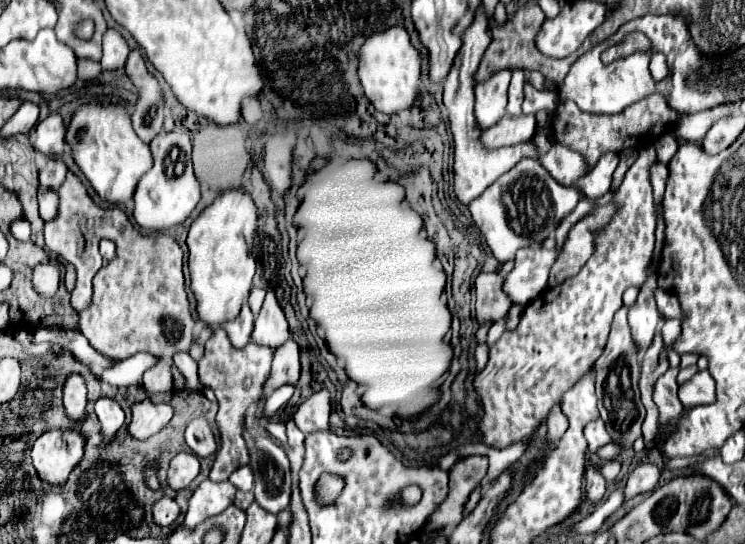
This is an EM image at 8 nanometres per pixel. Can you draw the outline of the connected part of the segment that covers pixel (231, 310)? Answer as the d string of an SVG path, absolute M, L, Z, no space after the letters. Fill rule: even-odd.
M231 189L219 193L189 227L187 247L191 291L197 297L197 313L207 327L217 329L223 321L235 319L249 297L255 275L255 259L251 259L243 229L257 229L257 217L259 211L251 195L245 189Z

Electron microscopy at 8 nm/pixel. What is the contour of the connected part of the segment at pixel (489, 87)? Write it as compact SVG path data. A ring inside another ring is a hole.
M499 69L487 81L475 85L475 117L483 129L493 127L505 115L509 81L511 69Z

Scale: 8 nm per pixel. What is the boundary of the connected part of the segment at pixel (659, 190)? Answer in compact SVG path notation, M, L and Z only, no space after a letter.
M655 161L653 167L651 167L651 185L653 185L655 203L659 203L659 201L663 199L663 185L665 185L665 181L667 181L667 175L669 175L667 165Z

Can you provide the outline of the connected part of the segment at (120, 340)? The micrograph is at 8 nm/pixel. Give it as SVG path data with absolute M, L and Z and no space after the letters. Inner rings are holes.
M67 175L65 183L59 189L59 197L61 197L61 215L55 221L45 223L45 247L47 251L75 266L77 285L75 291L71 293L71 305L75 311L81 311L77 325L79 331L89 339L89 345L97 353L113 361L123 361L140 351L153 353L157 357L155 375L141 377L143 389L147 391L148 399L153 393L171 391L173 355L179 351L189 351L195 329L195 319L191 317L189 311L185 279L181 271L183 259L181 247L171 235L141 235L139 231L133 229L133 225L129 223L127 215L121 209L97 207L93 199L87 195L83 183L75 175ZM96 233L115 241L117 245L117 257L109 261L107 267L101 267L99 241L94 241ZM85 238L95 243L85 243L87 242ZM93 277L95 285L91 293ZM153 305L181 305L181 309L153 311Z

